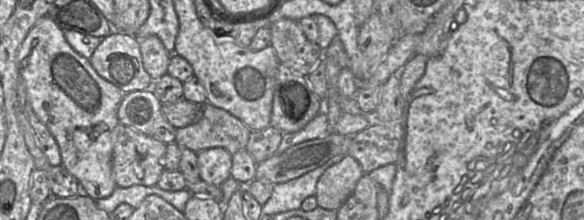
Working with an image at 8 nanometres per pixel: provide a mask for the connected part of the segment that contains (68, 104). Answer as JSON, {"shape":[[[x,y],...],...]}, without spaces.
{"shape":[[[49,16],[39,19],[27,34],[17,54],[17,66],[35,115],[48,128],[59,146],[62,166],[75,177],[82,192],[90,198],[99,200],[109,197],[117,187],[112,171],[112,133],[119,124],[118,107],[126,93],[102,78],[90,60],[69,45],[64,30]]]}

